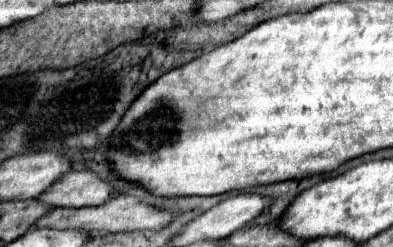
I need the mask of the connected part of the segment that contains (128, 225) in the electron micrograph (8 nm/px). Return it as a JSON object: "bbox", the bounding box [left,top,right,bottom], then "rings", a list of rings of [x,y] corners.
{"bbox":[36,195,172,231],"rings":[[[118,195],[112,201],[98,207],[80,207],[80,209],[64,209],[56,207],[46,217],[42,217],[36,227],[52,227],[52,229],[84,229],[84,231],[140,231],[140,229],[164,229],[164,225],[172,223],[172,213],[166,209],[154,209],[154,205],[144,205],[136,197]]]}

